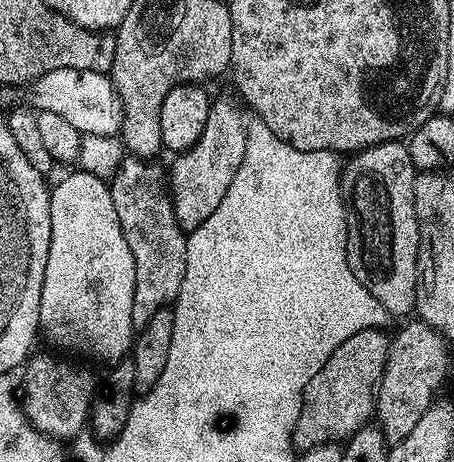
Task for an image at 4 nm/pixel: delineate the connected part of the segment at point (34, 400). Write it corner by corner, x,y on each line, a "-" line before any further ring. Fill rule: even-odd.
38,354
27,363
22,374
24,415
35,430
47,434
49,438
75,439
83,435
89,425
92,400
96,397
98,382
92,379
90,371
83,370
72,362
51,358
48,354

